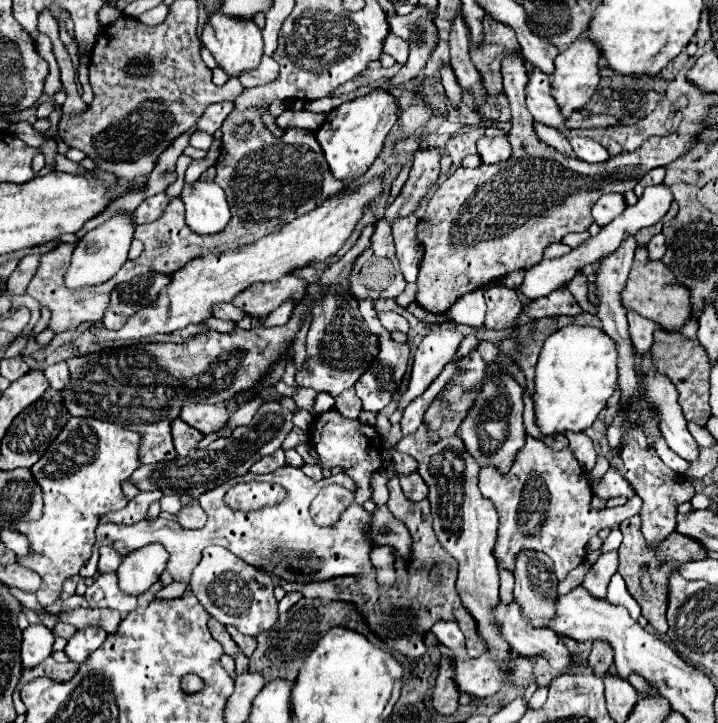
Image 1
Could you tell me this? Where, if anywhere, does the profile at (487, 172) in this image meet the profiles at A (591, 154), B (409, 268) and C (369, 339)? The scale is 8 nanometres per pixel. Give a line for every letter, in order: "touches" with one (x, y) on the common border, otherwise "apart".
A: touches (591, 163)
B: touches (422, 247)
C: apart

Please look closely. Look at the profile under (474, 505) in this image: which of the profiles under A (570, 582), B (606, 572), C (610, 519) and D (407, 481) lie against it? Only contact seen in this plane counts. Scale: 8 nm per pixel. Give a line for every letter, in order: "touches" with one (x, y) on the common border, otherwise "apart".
A: apart
B: apart
C: touches (496, 513)
D: touches (423, 482)

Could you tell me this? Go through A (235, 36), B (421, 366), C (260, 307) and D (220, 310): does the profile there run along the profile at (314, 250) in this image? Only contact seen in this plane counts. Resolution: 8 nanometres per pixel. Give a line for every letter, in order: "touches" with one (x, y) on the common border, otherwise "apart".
A: apart
B: apart
C: touches (258, 282)
D: touches (214, 304)

